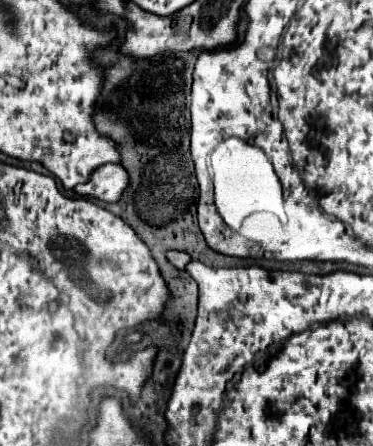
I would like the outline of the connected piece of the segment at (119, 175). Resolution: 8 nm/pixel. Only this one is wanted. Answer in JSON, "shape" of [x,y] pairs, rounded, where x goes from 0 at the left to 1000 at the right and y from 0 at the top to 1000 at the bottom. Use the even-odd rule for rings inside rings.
{"shape":[[[284,365],[252,379],[252,388],[231,410],[204,415],[198,433],[220,442],[257,442],[306,455],[322,446],[338,415],[343,415],[343,388],[316,365]]]}

